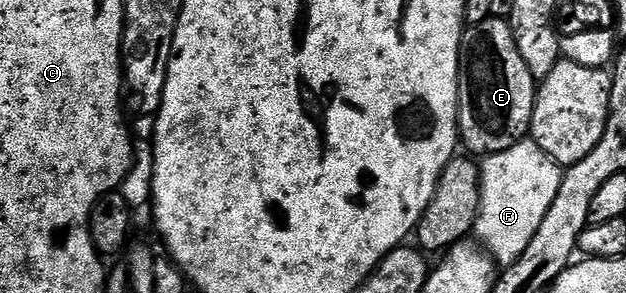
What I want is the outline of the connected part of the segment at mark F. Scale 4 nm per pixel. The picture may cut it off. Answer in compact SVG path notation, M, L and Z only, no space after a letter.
M531 137L520 139L511 149L503 149L480 160L481 200L477 219L473 222L472 234L486 255L502 268L510 267L523 249L531 245L531 237L539 233L555 193L559 193L563 169Z

